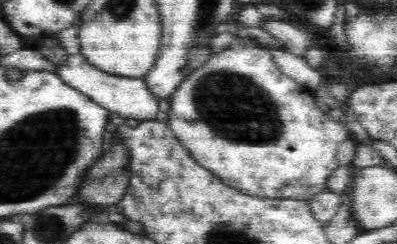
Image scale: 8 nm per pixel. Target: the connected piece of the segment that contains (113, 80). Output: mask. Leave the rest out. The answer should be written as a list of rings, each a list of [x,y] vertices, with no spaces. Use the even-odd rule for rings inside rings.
[[[82,53],[68,55],[63,64],[56,68],[55,73],[70,87],[78,89],[94,102],[107,108],[110,112],[117,113],[132,124],[154,119],[160,112],[158,107],[160,99],[154,97],[154,93],[148,89],[143,77],[130,78],[106,73],[90,65]]]

